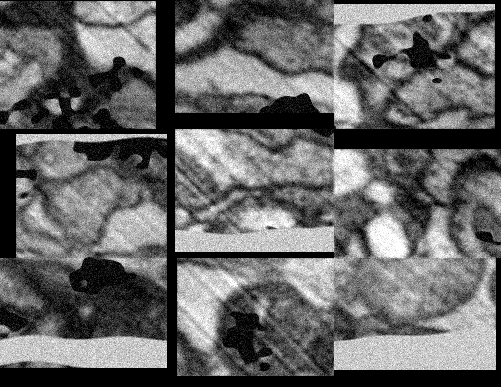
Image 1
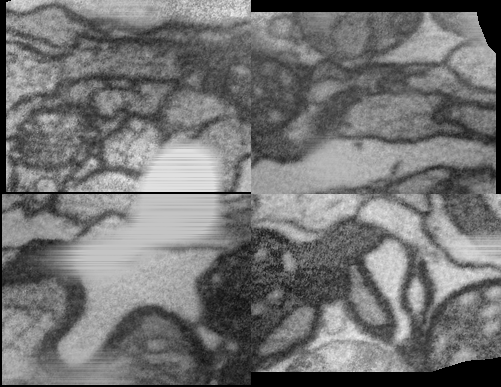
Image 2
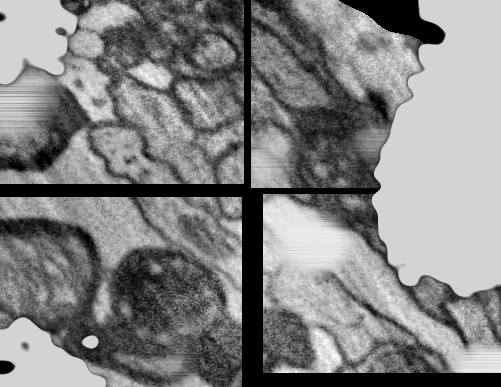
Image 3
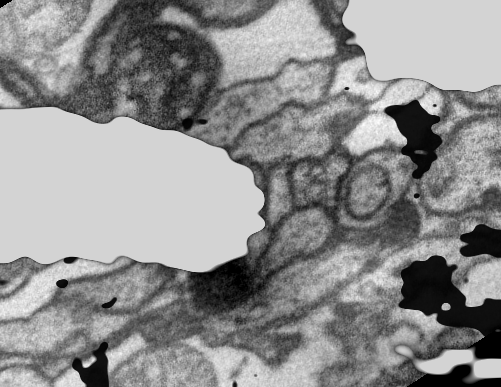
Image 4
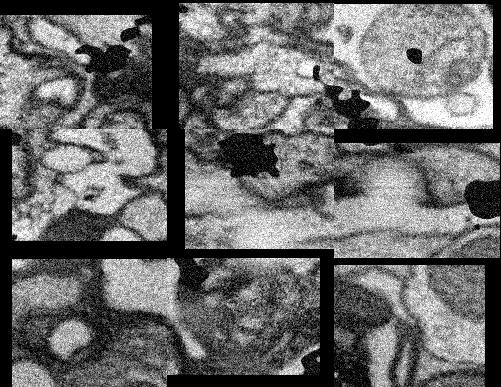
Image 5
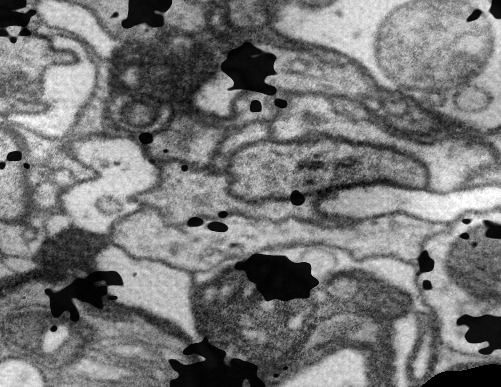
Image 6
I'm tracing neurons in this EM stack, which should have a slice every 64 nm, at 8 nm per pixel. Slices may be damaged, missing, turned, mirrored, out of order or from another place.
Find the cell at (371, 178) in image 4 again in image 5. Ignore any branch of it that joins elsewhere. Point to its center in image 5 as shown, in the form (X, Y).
(123, 128)

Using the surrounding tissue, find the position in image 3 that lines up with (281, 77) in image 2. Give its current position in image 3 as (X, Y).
(357, 173)

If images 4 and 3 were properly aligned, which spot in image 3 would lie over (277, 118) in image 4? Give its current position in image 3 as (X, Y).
(168, 163)

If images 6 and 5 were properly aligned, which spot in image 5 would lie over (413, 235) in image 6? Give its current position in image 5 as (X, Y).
(411, 249)

